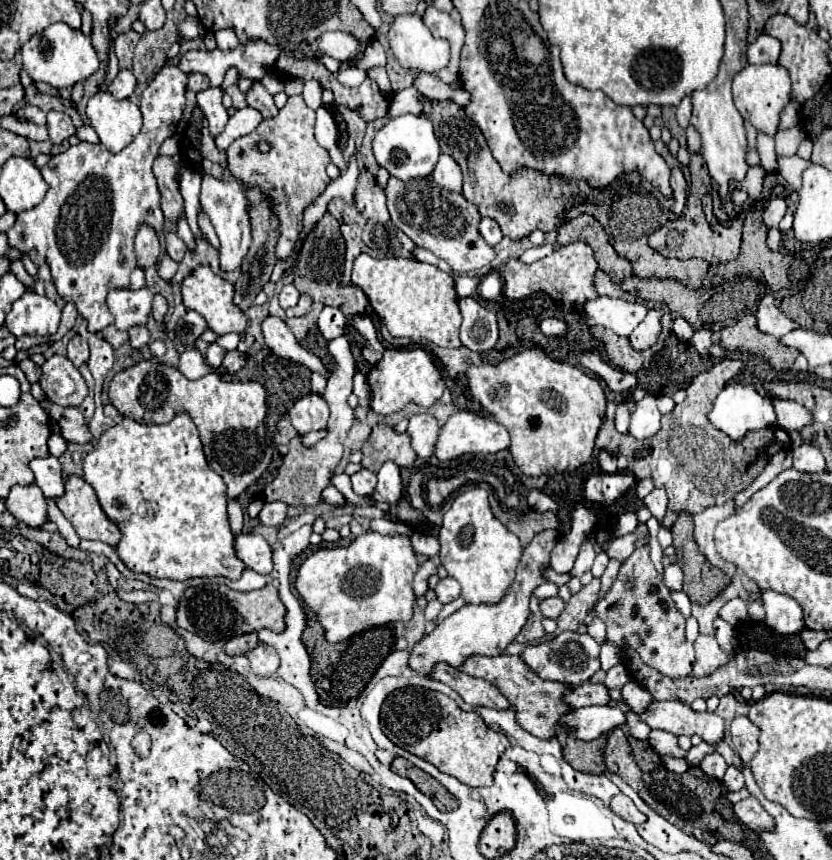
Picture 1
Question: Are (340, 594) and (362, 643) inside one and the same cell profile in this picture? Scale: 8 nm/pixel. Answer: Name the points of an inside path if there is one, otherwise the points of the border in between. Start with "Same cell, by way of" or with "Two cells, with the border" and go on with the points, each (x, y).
Two cells, with the border (303, 604), (315, 612), (320, 625), (323, 627), (325, 638), (330, 643), (344, 642), (362, 631), (391, 625)

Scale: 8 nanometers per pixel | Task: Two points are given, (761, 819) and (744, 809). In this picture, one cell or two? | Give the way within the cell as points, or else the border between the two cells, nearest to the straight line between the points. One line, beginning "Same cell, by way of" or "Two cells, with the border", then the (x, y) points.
Same cell, by way of (757, 819)

